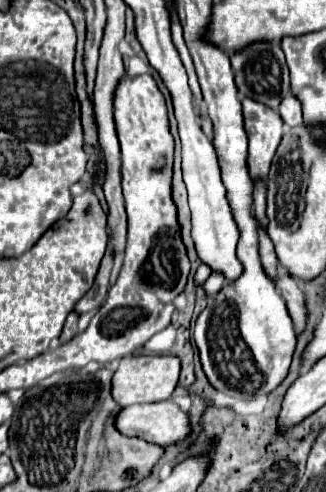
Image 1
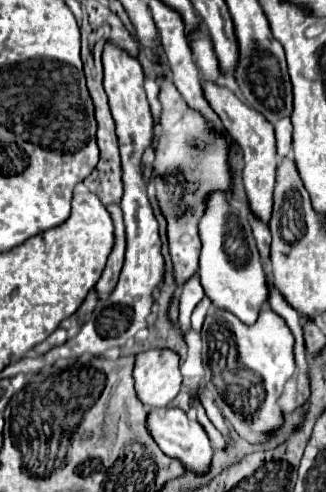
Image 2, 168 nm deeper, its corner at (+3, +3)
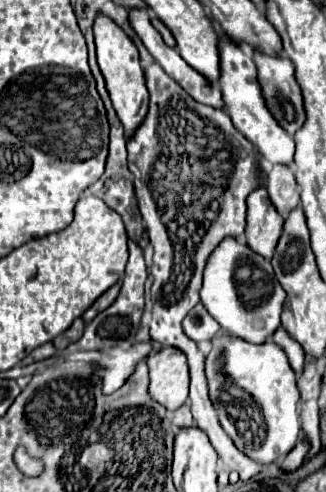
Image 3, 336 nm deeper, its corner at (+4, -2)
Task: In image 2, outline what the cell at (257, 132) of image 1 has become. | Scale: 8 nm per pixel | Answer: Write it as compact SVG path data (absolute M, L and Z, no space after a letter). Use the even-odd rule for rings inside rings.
M202 83L204 87L204 97L208 99L208 103L212 105L212 109L218 113L218 117L222 119L222 125L226 127L226 131L232 135L232 139L238 143L240 151L242 151L242 183L244 183L244 191L246 197L250 201L250 209L254 215L258 215L262 221L270 221L270 213L272 213L272 191L274 191L274 175L276 175L276 139L274 139L274 127L272 123L266 121L266 117L262 117L262 113L248 109L248 105L236 97L236 93L230 87L218 87L212 83Z

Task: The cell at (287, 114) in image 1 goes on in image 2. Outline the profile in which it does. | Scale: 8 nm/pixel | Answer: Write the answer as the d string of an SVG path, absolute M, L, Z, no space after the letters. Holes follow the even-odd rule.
M282 117L282 121L276 121L274 129L276 129L278 155L286 157L292 151L292 121L290 121L290 117Z

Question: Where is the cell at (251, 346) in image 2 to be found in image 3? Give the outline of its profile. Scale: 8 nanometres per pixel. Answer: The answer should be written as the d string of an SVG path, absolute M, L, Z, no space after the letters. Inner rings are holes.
M217 336L207 354L205 374L219 422L245 456L269 466L295 448L301 432L297 412L299 390L295 386L295 372L277 344L265 342L257 346L243 342L241 338Z

